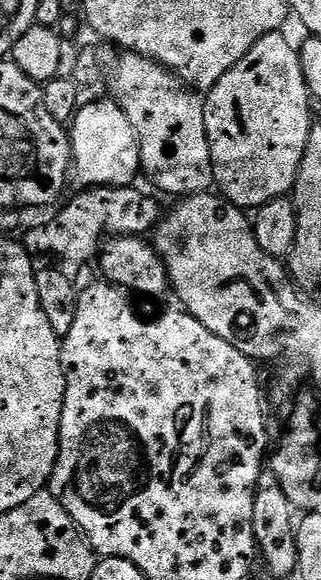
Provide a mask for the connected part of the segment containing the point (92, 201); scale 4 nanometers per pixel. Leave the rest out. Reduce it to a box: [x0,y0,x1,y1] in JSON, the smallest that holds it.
[21,185,161,261]

